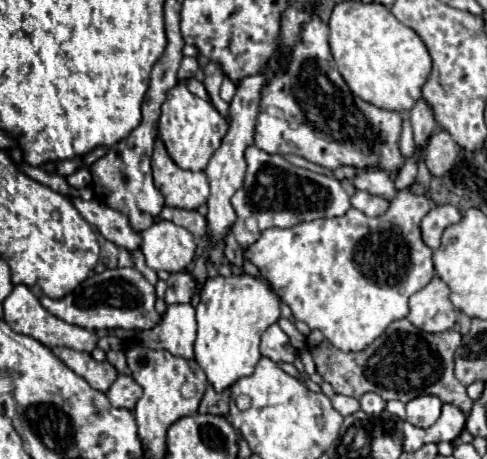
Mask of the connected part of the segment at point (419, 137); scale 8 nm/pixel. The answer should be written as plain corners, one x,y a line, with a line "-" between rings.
418,98
418,102
414,104
414,108
410,110
410,122
412,122
412,130
414,130
414,140
418,146
426,144
428,136
434,132
436,128
436,120
434,114
430,110
430,106
426,104
424,98

